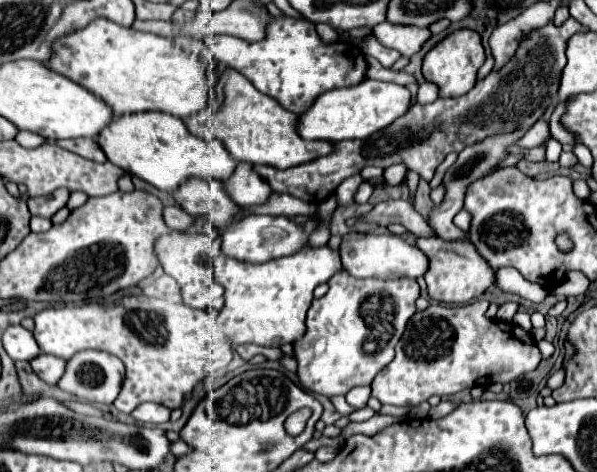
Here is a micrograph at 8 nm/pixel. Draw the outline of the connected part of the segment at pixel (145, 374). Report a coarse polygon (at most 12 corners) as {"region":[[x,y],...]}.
{"region":[[147,296],[35,314],[43,354],[125,364],[113,406],[169,410],[233,358],[205,310]]}

